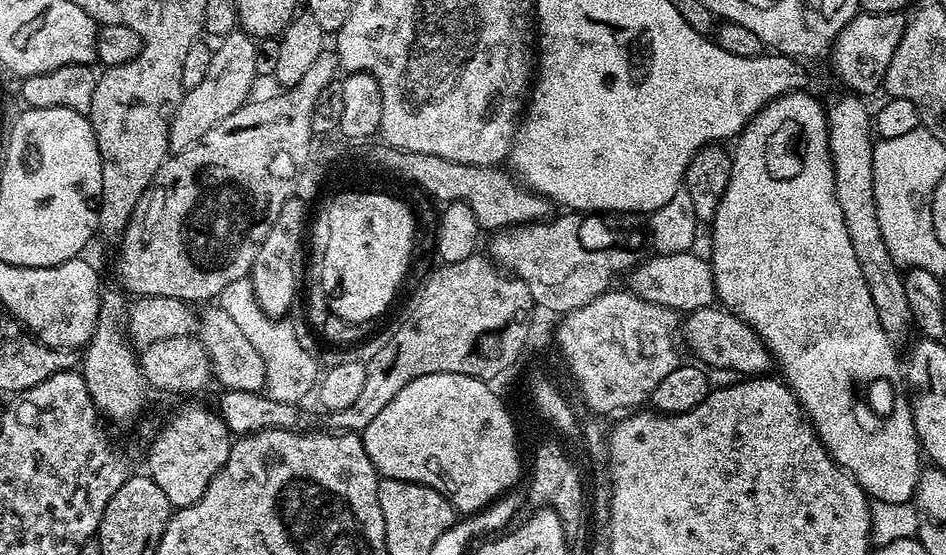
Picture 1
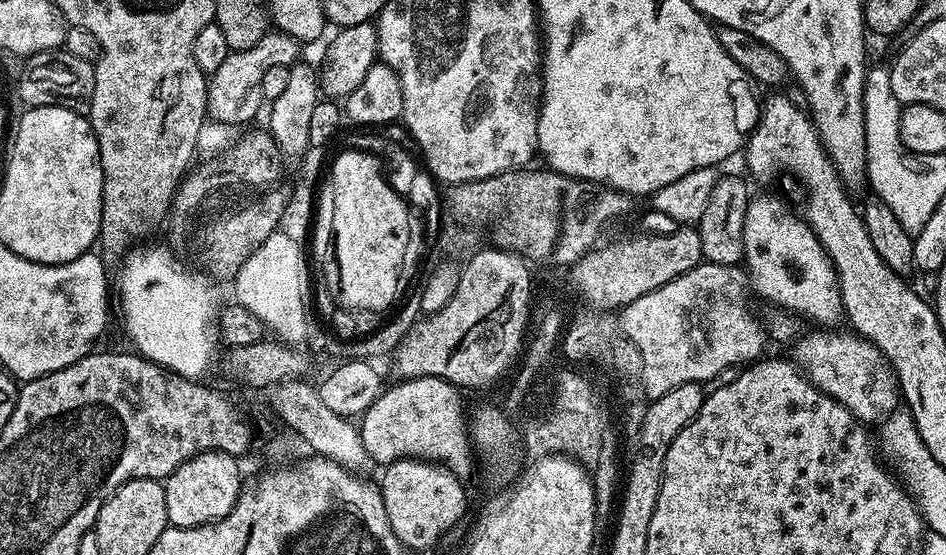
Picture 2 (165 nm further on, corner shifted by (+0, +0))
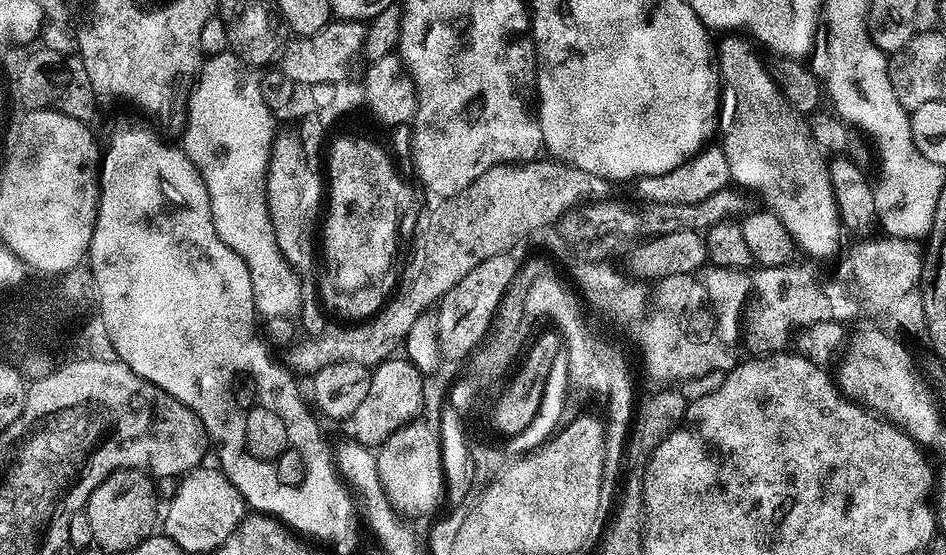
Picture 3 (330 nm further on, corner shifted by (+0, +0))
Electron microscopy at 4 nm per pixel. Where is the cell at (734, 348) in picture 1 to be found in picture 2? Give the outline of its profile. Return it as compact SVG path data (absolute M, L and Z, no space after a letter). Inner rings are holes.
M824 330L803 333L790 344L791 363L795 364L812 385L825 392L855 419L883 421L898 404L898 381L888 359L870 341L853 333L826 334Z

